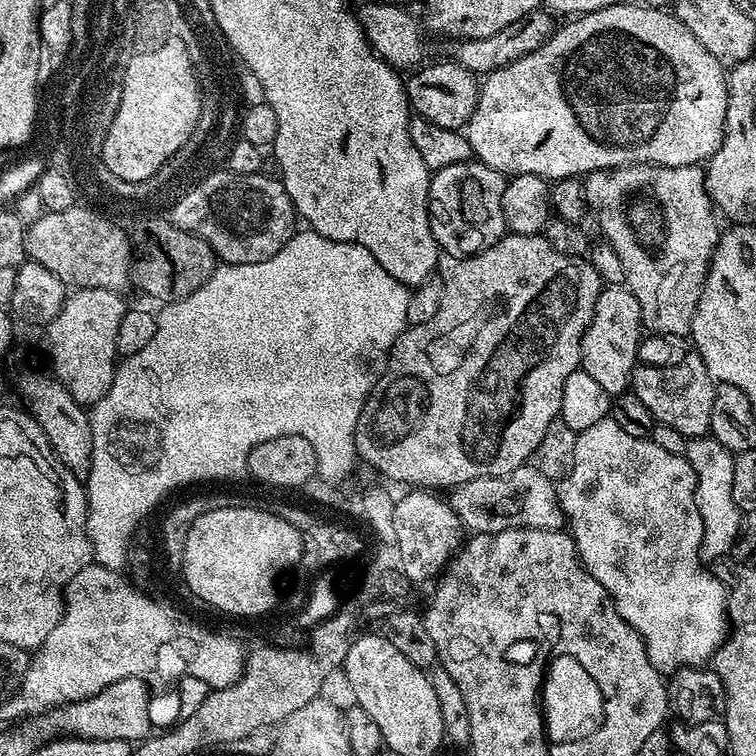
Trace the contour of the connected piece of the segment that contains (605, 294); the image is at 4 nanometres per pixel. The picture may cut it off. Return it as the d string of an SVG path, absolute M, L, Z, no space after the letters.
M627 286L601 287L592 321L580 343L580 368L590 374L610 398L629 391L632 374L638 367L636 355L640 352L640 335L645 332L642 310L631 290Z

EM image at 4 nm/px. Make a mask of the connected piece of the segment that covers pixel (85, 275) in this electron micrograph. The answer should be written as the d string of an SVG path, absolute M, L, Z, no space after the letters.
M60 208L57 212L45 211L36 221L29 223L23 237L27 259L36 260L48 270L54 270L65 285L76 288L114 288L124 290L130 284L130 267L125 263L125 245L120 234L105 223L103 211L92 208Z

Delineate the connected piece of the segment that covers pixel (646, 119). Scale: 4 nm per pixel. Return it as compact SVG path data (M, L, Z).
M621 2L618 5L606 5L602 9L586 12L583 15L577 15L567 22L569 22L569 24L564 24L561 28L559 25L559 27L553 31L550 39L546 42L542 42L542 46L538 46L533 52L501 68L495 68L495 70L487 73L487 75L483 77L482 83L480 84L480 97L478 98L476 109L466 129L466 135L472 147L473 157L475 157L479 163L494 169L495 172L503 172L509 177L514 177L518 174L538 174L544 180L555 182L557 180L565 180L571 176L584 178L587 177L589 172L600 172L603 168L621 168L622 166L630 166L631 164L657 164L658 166L670 166L671 168L690 168L703 165L718 151L722 138L724 137L726 106L728 105L728 77L726 75L726 68L725 65L718 62L718 58L714 58L714 54L710 54L710 50L706 50L706 46L702 46L702 42L698 42L698 38L694 38L694 34L690 34L690 30L686 30L686 26L677 16L671 11L665 10L663 7L649 7L648 4L644 2L641 2L641 4L627 4L627 2Z

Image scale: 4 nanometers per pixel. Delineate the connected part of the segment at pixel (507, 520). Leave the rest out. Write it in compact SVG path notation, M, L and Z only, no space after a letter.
M531 463L523 464L518 470L514 470L505 476L491 476L490 478L478 478L457 488L451 489L450 503L454 514L458 514L461 525L469 533L491 532L493 534L511 528L533 528L534 530L561 531L565 527L564 510L560 506L558 488L553 481L546 478L546 474L538 474Z

